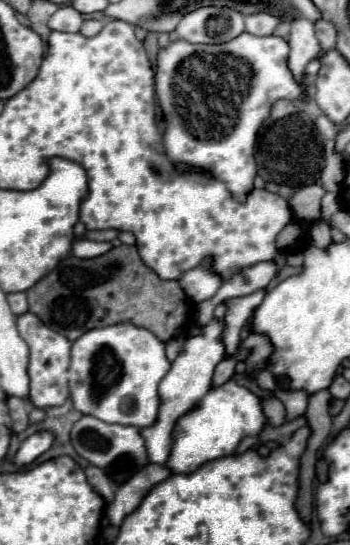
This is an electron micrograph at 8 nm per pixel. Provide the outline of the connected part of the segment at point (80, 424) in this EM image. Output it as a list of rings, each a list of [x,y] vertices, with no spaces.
[[[83,415],[71,429],[71,445],[77,451],[79,457],[83,457],[85,461],[89,461],[95,467],[107,467],[109,463],[113,463],[119,457],[129,457],[135,467],[145,467],[149,465],[147,459],[147,451],[145,451],[145,441],[141,437],[141,429],[137,427],[123,427],[123,425],[109,425],[105,421],[99,421],[91,415]]]

